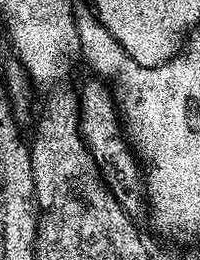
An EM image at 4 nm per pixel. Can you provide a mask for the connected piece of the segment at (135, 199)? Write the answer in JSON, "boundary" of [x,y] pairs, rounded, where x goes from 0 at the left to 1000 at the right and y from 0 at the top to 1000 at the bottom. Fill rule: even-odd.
{"boundary":[[[445,296],[395,346],[395,408],[405,419],[405,527],[425,562],[465,592],[505,665],[505,692],[525,700],[545,738],[595,773],[595,788],[655,835],[720,815],[735,796],[725,762],[725,681],[715,646],[665,569],[650,565],[625,508],[605,485],[605,450],[585,438],[585,385],[540,315],[485,296]]]}

